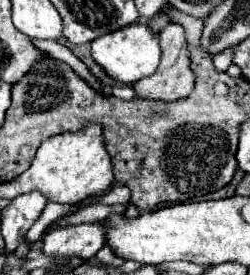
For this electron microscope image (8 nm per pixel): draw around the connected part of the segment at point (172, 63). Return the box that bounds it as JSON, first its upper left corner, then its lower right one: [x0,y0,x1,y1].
[133,23,195,103]

